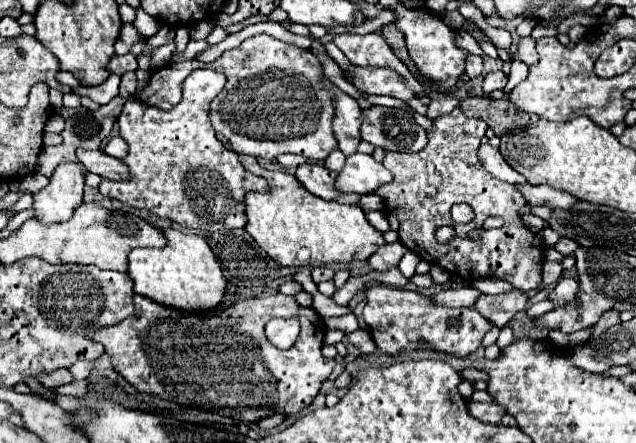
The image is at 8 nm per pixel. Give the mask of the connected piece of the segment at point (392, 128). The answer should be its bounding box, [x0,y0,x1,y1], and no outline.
[361,105,427,153]

